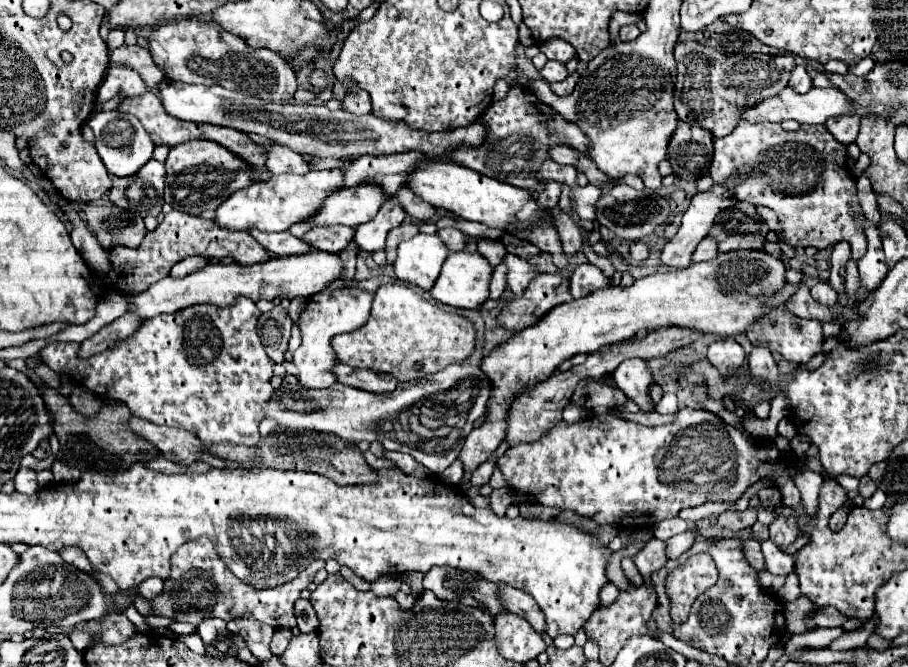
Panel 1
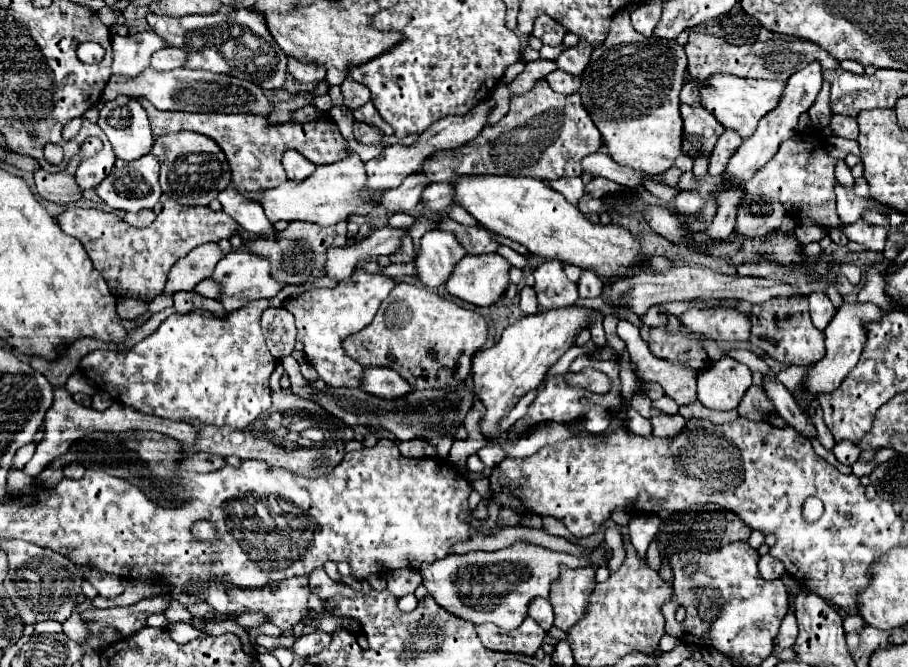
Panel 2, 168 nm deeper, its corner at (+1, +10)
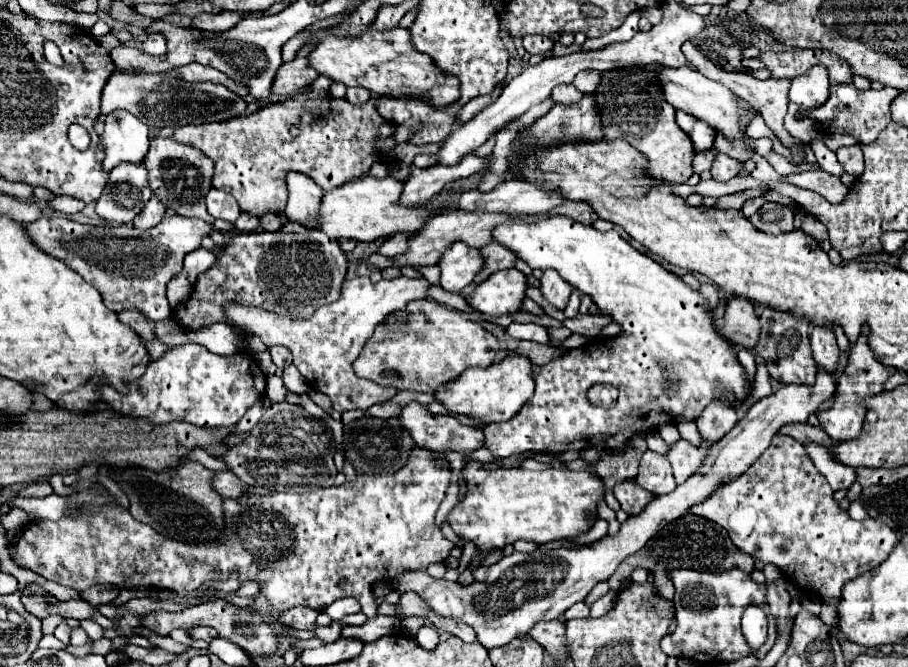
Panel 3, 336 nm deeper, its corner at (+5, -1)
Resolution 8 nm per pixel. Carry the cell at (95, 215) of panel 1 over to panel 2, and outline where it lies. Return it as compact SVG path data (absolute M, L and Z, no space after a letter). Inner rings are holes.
M139 210L135 214L125 214L123 220L131 226L137 226L137 228L143 228L143 226L149 226L153 220L155 220L155 212L153 210Z

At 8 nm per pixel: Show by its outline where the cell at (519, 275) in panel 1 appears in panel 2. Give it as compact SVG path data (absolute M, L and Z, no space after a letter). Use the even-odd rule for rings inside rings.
M529 286L524 287L521 290L521 294L519 294L519 310L523 312L523 314L535 314L535 312L539 312L538 302L536 298L536 293L533 288Z

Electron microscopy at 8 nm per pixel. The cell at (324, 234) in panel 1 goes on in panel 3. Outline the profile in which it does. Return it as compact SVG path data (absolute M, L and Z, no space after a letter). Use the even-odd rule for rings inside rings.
M287 225L275 233L245 233L223 245L217 265L199 275L189 301L181 303L173 317L187 329L207 327L225 321L221 313L225 301L257 305L291 317L307 317L313 309L337 301L345 275L347 257L341 245L319 233L311 235L309 229L293 231Z

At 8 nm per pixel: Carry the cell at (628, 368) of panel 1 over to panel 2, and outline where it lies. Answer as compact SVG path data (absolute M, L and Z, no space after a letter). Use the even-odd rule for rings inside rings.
M651 410L651 424L653 424L653 436L663 436L663 438L673 438L673 434L679 434L685 428L685 420L681 414L667 416L661 412Z

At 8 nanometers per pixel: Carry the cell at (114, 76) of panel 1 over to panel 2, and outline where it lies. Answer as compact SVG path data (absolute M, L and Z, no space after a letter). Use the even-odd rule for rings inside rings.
M153 30L135 32L129 36L113 36L113 74L123 76L135 76L141 70L149 66L151 54L155 54L161 48L167 48L169 44L157 36Z

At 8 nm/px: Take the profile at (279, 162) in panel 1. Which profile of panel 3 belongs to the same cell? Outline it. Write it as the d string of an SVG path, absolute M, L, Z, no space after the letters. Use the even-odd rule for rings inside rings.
M291 171L287 175L289 201L285 209L285 217L289 221L299 221L305 227L313 227L313 217L317 217L317 205L321 199L321 187L303 173Z

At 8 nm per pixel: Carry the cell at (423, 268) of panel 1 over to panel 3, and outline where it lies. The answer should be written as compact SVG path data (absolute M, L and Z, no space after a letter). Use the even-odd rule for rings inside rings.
M451 243L445 249L445 253L441 255L437 267L441 269L439 287L443 291L459 293L479 273L481 255L473 247L465 247L461 243Z

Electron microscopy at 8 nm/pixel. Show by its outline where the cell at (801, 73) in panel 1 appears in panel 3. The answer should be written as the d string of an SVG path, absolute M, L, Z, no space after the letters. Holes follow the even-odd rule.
M811 67L809 73L795 77L789 89L789 103L797 105L797 119L807 111L821 107L829 97L829 77L825 67Z

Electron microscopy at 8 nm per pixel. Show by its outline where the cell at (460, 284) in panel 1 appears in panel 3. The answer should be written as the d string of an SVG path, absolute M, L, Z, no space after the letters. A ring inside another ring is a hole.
M503 269L489 275L483 283L475 285L473 293L467 297L467 303L485 315L505 315L521 309L525 297L527 279L517 269Z

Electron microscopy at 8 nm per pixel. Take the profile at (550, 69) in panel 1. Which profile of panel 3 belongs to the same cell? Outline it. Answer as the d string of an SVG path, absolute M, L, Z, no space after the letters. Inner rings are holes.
M579 71L573 79L573 85L581 91L581 93L593 93L593 89L597 89L597 81L599 81L599 73L597 71Z

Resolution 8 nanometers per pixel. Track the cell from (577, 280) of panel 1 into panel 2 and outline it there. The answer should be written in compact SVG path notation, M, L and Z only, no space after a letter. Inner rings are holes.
M583 270L579 278L579 296L597 298L603 292L603 280L593 270Z

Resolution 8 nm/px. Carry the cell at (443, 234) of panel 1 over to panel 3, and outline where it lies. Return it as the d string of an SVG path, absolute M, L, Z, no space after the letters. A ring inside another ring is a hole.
M489 243L489 245L485 245L485 247L479 247L479 251L481 251L481 257L483 257L483 269L475 275L473 283L481 283L481 281L485 281L491 273L513 267L513 263L515 263L515 259L517 259L517 257L513 257L513 255L509 253L509 249L505 249L503 245L497 245L497 243Z

